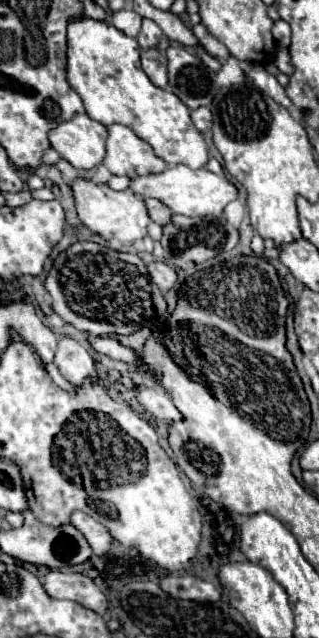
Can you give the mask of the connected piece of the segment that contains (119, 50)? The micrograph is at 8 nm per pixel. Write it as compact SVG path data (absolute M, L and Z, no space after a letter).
M80 17L80 19L70 21L70 25L68 25L68 51L66 53L68 53L68 67L66 67L68 83L80 95L80 99L84 101L84 109L92 119L96 119L98 123L102 123L106 127L112 123L130 127L138 137L142 137L146 143L150 143L152 149L156 151L156 155L162 157L168 165L182 163L190 169L200 169L206 165L208 145L206 145L202 133L198 133L198 129L194 129L194 123L190 119L190 109L174 93L164 91L150 83L150 79L146 77L146 73L140 67L140 47L134 37L122 33L110 21Z

